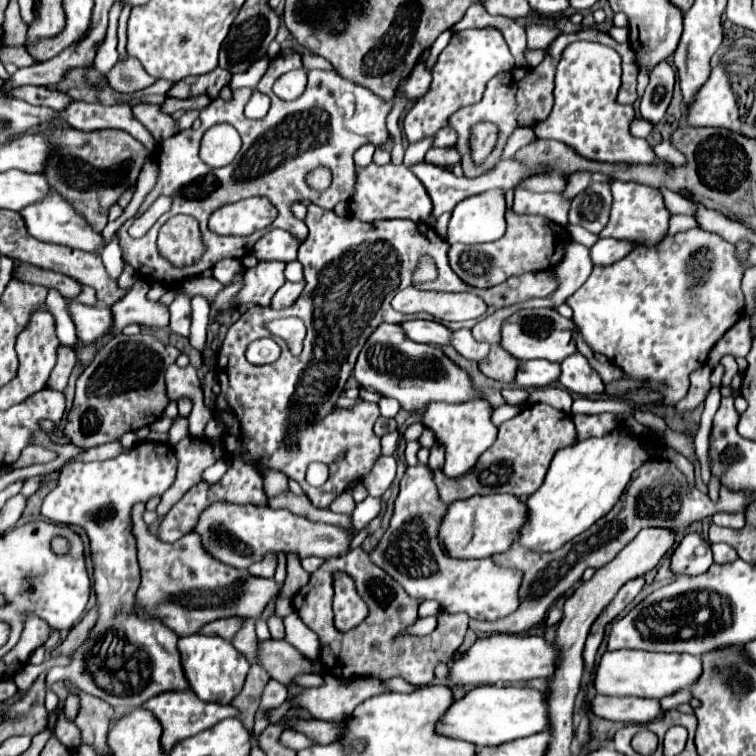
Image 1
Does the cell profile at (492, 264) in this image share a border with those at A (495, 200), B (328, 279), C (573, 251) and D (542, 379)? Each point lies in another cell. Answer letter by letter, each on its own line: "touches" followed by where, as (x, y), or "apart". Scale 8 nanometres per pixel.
A: touches (488, 241)
B: touches (494, 285)
C: touches (564, 255)
D: apart

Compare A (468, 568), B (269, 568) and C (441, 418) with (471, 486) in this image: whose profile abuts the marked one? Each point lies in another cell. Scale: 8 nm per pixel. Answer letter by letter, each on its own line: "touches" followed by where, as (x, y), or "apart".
A: touches (438, 491)
B: apart
C: touches (475, 462)

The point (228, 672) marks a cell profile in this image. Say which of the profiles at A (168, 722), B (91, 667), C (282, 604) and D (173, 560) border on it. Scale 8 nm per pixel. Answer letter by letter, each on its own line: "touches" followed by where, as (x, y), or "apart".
A: touches (208, 701)
B: touches (181, 665)
C: apart
D: touches (188, 635)

